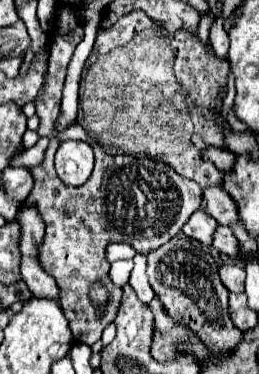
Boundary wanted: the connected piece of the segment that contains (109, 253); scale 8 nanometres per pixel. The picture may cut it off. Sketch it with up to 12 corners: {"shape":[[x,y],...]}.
{"shape":[[124,242],[106,246],[106,260],[134,258],[134,248]]}

